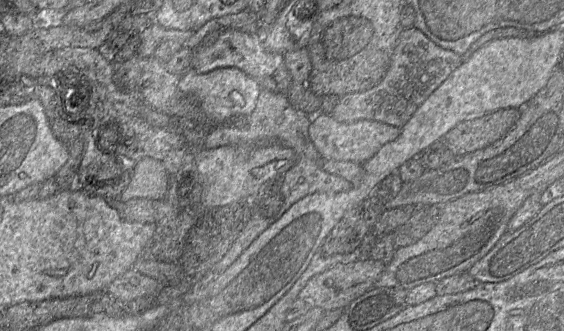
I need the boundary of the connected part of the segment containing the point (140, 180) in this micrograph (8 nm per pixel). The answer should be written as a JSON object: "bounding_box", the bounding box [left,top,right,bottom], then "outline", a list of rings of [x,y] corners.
{"bounding_box":[121,157,169,200],"outline":[[[143,157],[131,168],[131,179],[121,194],[121,200],[147,198],[160,200],[166,196],[169,179],[165,166],[160,160]]]}

